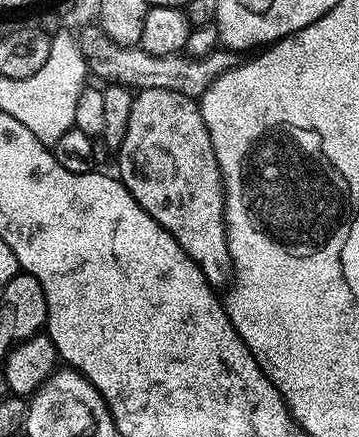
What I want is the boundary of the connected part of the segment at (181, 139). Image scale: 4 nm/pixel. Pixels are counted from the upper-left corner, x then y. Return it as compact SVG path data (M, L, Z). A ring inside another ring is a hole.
M141 89L135 93L133 99L133 111L129 111L129 127L125 131L125 139L119 144L117 150L119 156L119 170L117 176L124 187L137 199L137 203L147 214L149 214L159 226L173 235L183 248L188 259L203 273L208 284L218 287L232 280L233 270L231 268L231 256L229 255L229 243L227 242L227 211L225 208L225 194L223 191L223 176L217 163L217 155L213 151L213 143L209 139L209 131L205 127L205 119L199 110L199 102L194 97L186 97L177 91L157 91L156 89Z

